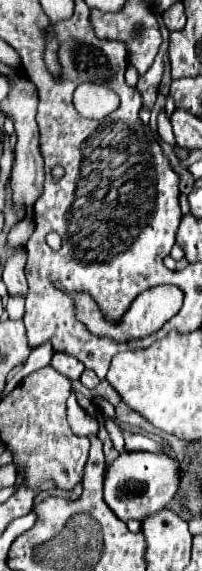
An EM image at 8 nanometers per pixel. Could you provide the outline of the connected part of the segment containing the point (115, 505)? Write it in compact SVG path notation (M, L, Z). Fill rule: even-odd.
M121 453L107 469L105 475L105 503L121 521L137 519L143 521L147 515L161 511L173 499L185 473L177 459L157 453Z

